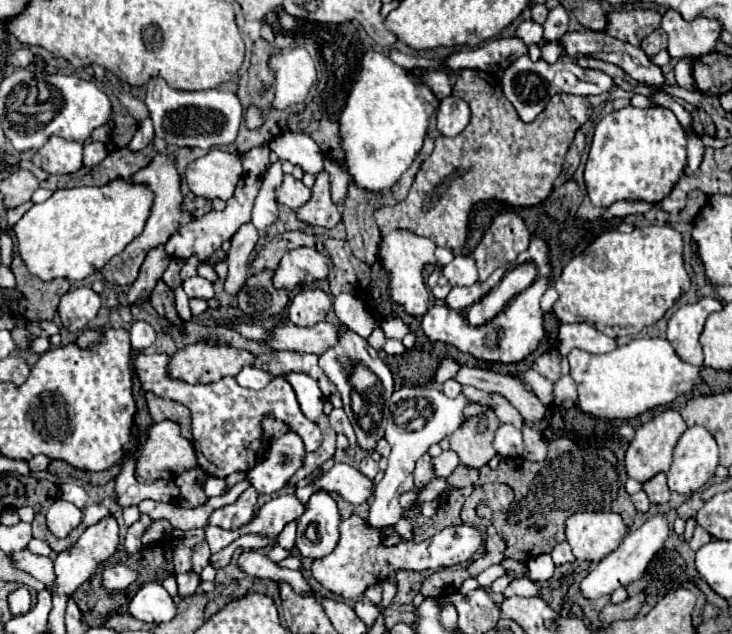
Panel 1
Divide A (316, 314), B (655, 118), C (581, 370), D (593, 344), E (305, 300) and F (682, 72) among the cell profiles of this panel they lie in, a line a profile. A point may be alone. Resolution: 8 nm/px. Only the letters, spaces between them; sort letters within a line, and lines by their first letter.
A E
B
C
D
F

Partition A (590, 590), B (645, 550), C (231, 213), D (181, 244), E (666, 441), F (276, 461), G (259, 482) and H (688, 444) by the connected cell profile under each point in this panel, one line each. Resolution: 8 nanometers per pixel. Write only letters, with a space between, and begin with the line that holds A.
A B
C D
E
F G
H

